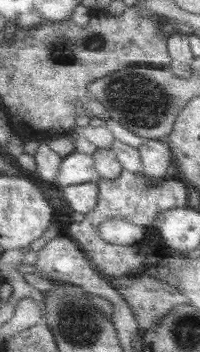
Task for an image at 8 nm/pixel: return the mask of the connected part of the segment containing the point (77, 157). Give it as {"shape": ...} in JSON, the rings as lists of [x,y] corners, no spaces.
{"shape":[[[75,151],[62,161],[61,171],[55,182],[59,187],[63,187],[71,184],[94,183],[100,178],[94,155]]]}

